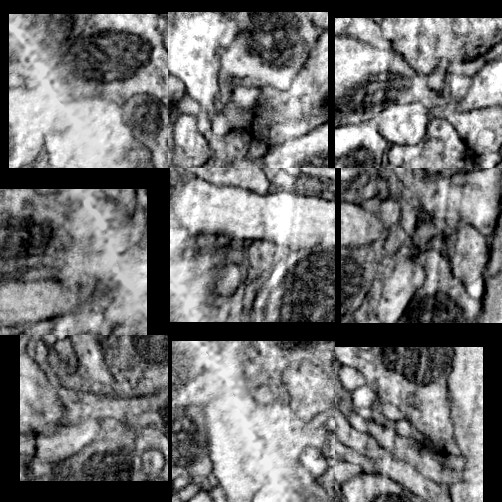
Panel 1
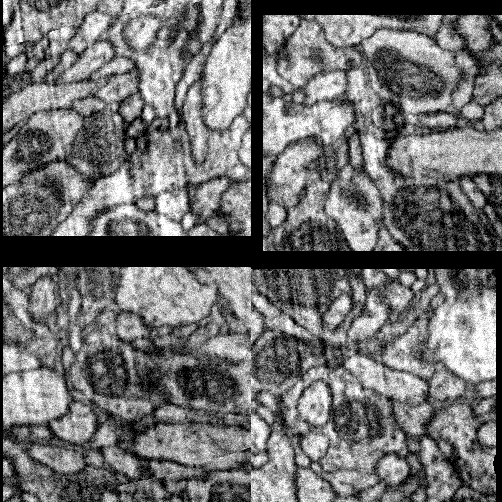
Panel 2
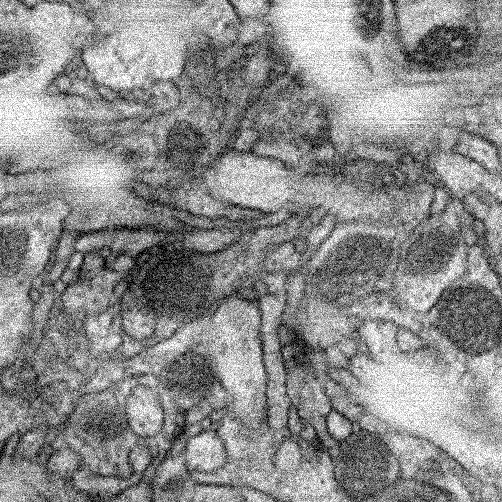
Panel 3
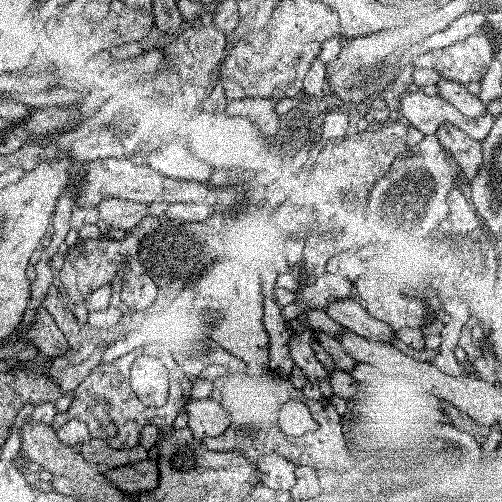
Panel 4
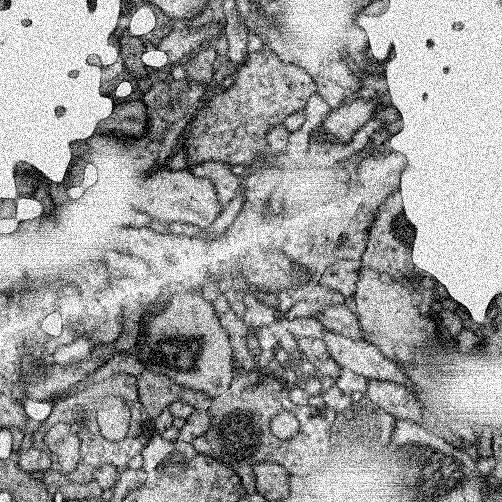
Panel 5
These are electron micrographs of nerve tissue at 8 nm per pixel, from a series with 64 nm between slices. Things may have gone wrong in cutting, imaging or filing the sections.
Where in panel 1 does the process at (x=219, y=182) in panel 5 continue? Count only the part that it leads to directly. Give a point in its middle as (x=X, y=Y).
(x=221, y=172)

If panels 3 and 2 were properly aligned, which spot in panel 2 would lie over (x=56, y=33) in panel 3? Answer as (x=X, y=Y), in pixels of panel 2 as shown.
(x=245, y=275)

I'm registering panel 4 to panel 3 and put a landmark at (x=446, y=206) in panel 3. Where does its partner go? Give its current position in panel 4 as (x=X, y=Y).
(x=422, y=149)

